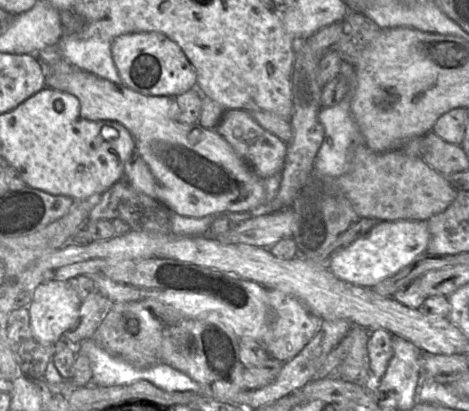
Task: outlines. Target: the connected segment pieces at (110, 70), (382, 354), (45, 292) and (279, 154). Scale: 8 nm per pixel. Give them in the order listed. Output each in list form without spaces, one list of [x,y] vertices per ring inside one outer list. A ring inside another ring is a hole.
[[[62,39],[63,58],[75,68],[91,72],[117,85],[125,86],[112,57],[113,40]]]
[[[371,330],[367,343],[369,356],[369,376],[365,385],[376,391],[393,355],[392,334],[386,330]]]
[[[48,280],[34,285],[29,306],[33,337],[43,344],[55,344],[76,321],[81,304],[74,281]]]
[[[240,109],[225,110],[216,131],[259,177],[267,179],[282,173],[286,160],[287,143],[265,130],[250,112]]]

